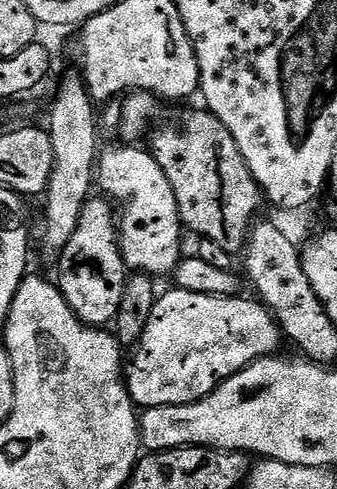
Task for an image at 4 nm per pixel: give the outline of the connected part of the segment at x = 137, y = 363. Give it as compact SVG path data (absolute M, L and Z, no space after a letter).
M176 286L170 292L162 291L155 310L151 310L151 322L143 330L141 343L136 345L133 361L127 364L129 397L138 409L155 406L183 406L201 400L211 394L227 378L243 370L251 362L274 355L283 344L283 333L272 312L256 298L244 300L244 295L212 296L191 294Z

